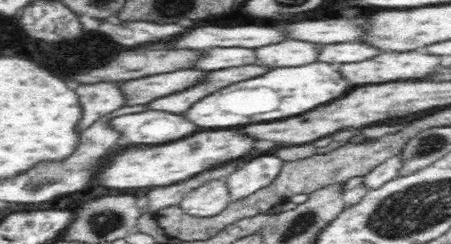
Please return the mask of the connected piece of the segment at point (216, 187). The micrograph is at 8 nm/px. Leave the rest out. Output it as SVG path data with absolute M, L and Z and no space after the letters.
M222 180L206 182L200 188L185 194L180 205L188 214L196 217L220 214L232 202L228 188Z

